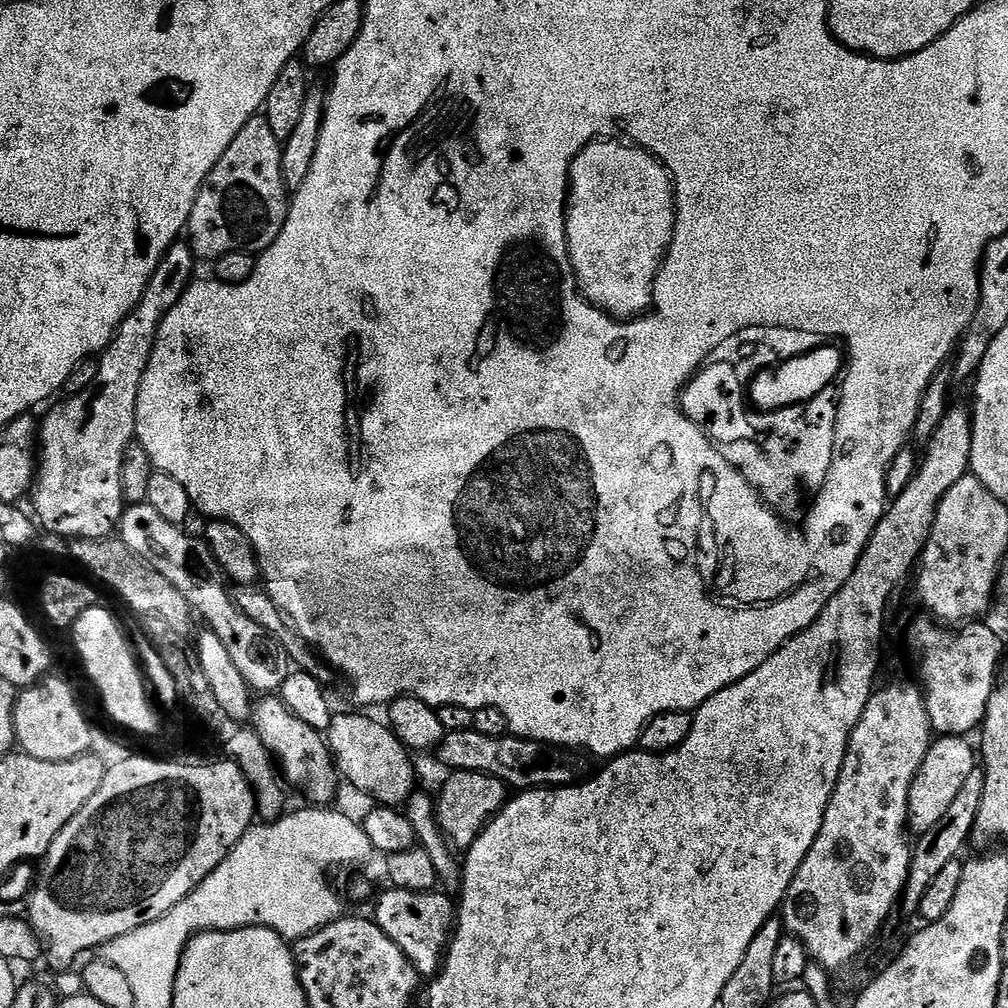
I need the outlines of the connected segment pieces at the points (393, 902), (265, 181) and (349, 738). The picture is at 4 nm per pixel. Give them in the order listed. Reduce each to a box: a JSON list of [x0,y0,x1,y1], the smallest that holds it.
[[374,887,454,978],[186,114,290,262],[326,712,417,806]]

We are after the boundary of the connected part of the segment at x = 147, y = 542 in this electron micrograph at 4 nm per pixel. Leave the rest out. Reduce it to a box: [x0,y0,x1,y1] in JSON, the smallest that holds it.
[118,501,292,694]

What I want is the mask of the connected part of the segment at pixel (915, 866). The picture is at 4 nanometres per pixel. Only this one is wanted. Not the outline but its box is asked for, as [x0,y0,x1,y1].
[902,766,984,914]

